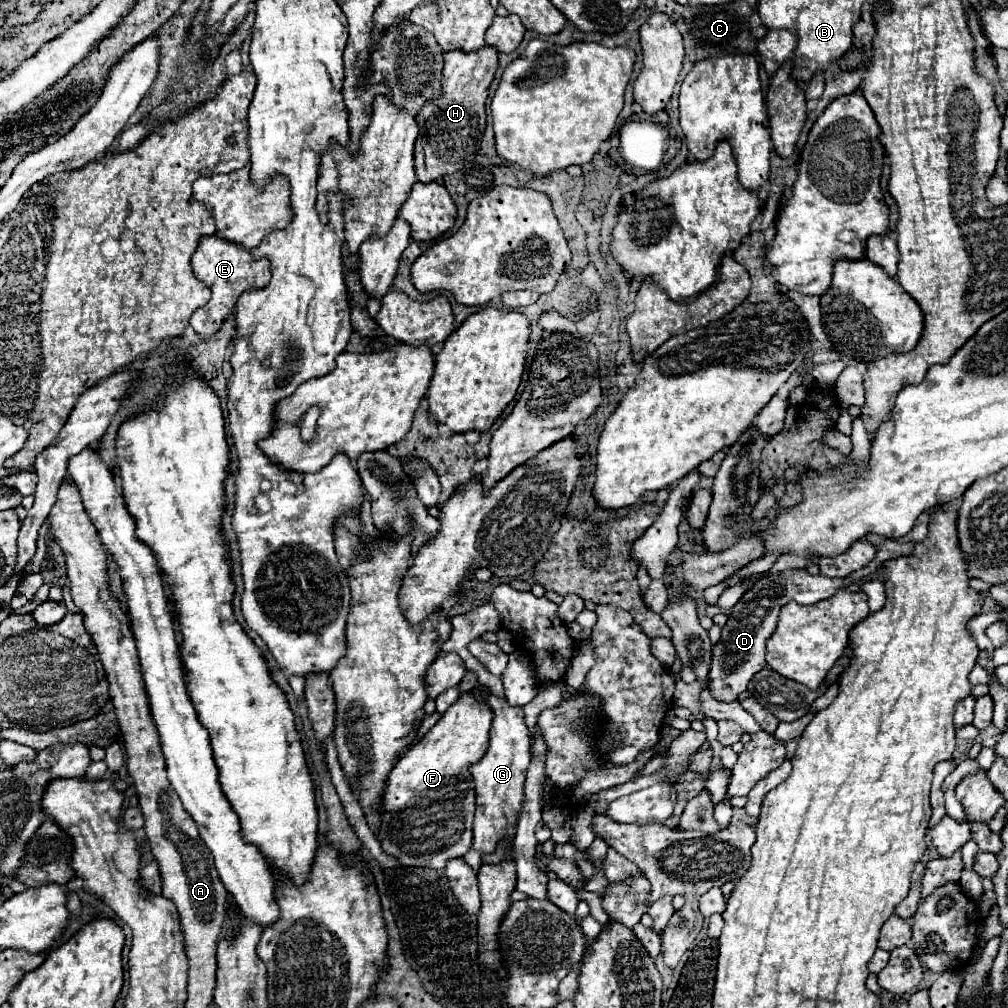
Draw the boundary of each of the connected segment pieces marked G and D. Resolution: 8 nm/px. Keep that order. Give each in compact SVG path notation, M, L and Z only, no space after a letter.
M487 694L485 702L493 710L493 728L489 738L489 748L485 756L471 766L475 792L477 792L477 810L473 822L473 848L481 850L483 856L491 854L499 842L511 842L515 836L515 822L521 812L523 802L523 784L525 774L531 762L531 734L525 724L523 708L507 704L505 698Z
M865 536L875 548L877 548L877 556L875 560L865 568L865 570L859 570L859 572L853 572L851 576L847 576L847 580L841 580L841 578L829 578L829 576L811 576L807 570L783 570L781 574L771 574L771 576L765 576L761 578L759 582L755 582L751 586L751 590L733 606L733 614L731 618L727 620L727 624L723 626L723 634L721 634L721 640L719 644L713 648L713 662L711 662L711 672L709 672L709 692L715 700L721 700L721 702L733 702L737 700L737 696L741 692L747 690L747 684L749 680L765 666L765 642L767 638L775 632L775 624L779 620L779 610L789 602L797 602L797 604L815 604L819 600L825 600L825 598L831 598L837 590L841 588L847 588L849 582L855 582L855 580L861 580L863 576L869 576L873 574L883 562L891 560L891 558L899 558L899 556L909 556L913 552L913 542L907 542L907 544L901 544L897 540L883 540L881 536Z

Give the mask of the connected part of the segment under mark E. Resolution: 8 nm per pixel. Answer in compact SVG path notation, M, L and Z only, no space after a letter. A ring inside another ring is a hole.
M217 236L211 238L201 238L197 252L191 258L191 266L195 276L211 290L211 300L207 302L207 306L199 308L193 316L191 316L191 326L193 330L201 336L201 338L211 338L215 336L223 322L229 318L229 314L235 310L235 304L239 300L239 296L251 288L263 288L269 284L271 276L269 276L269 262L265 258L261 260L253 260L251 252L243 250L241 246L221 240Z

